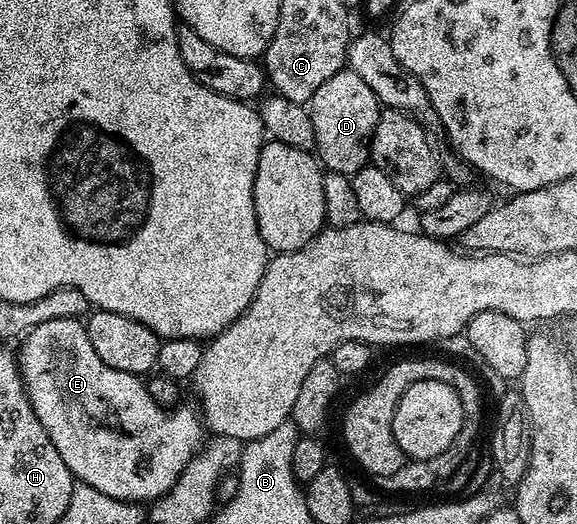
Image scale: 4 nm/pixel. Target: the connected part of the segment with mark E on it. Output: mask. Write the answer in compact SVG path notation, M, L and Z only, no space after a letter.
M79 319L45 321L45 325L37 325L37 329L22 336L19 345L20 347L17 347L19 375L23 378L23 386L27 388L27 396L33 405L33 413L37 413L37 419L41 421L41 425L45 425L45 433L49 433L49 441L53 441L57 453L61 453L61 461L65 461L65 465L69 465L71 474L82 486L90 489L94 494L96 491L97 494L104 495L107 499L120 499L123 503L144 503L144 505L161 498L165 493L169 493L182 470L185 469L190 459L198 454L205 442L205 424L200 412L194 406L191 408L176 405L168 410L157 401L153 401L153 397L149 397L147 384L140 376L133 373L121 373L117 369L109 369L109 365L105 365L105 361L101 361L101 357L97 357L93 344L89 341L86 326Z

